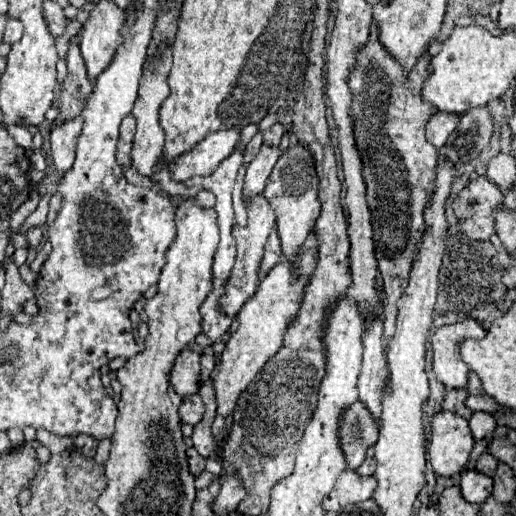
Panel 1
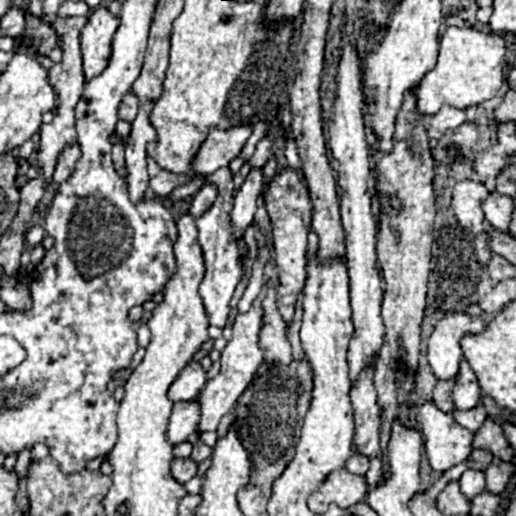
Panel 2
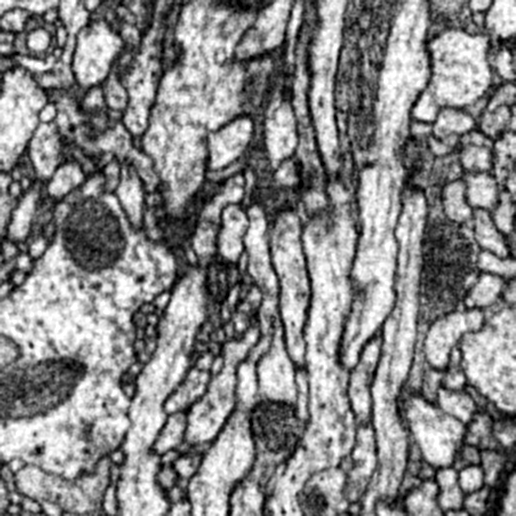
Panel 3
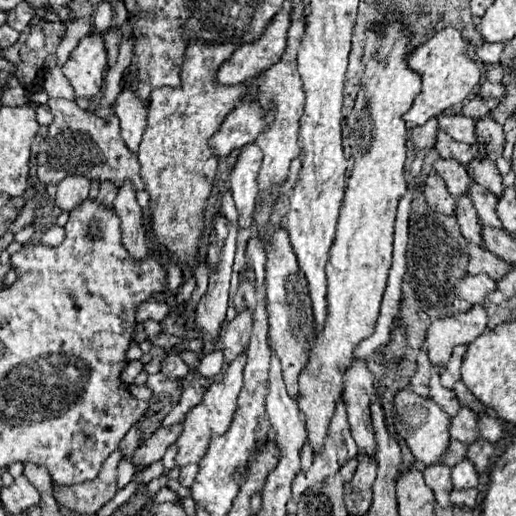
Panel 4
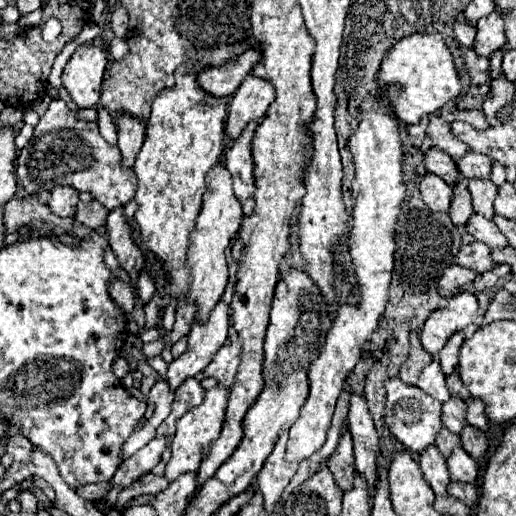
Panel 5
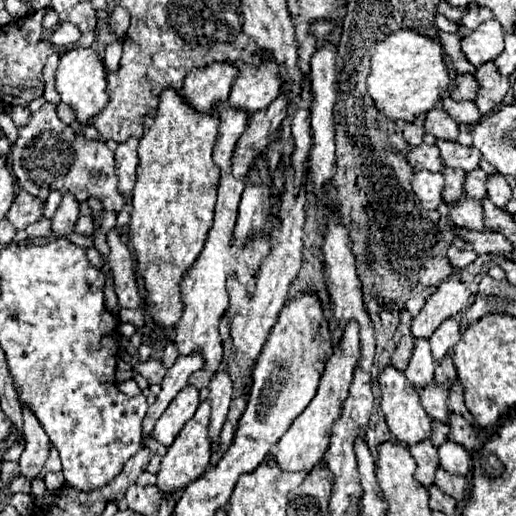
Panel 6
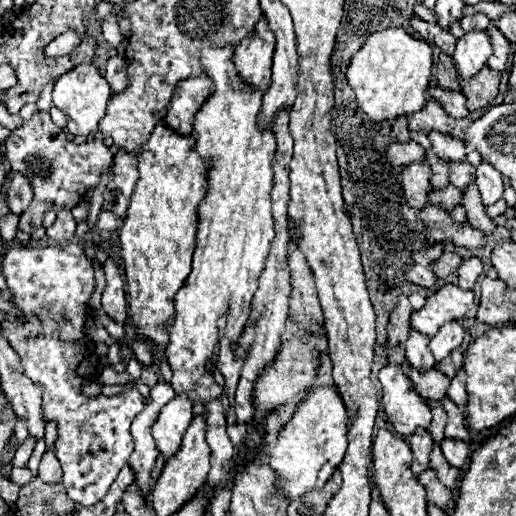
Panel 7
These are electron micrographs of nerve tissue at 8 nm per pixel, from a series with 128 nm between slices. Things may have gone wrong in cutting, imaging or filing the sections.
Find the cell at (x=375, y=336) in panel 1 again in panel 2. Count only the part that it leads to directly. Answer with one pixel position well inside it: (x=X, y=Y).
(x=367, y=410)

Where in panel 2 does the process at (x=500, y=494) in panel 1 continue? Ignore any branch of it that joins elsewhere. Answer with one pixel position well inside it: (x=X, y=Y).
(x=498, y=472)

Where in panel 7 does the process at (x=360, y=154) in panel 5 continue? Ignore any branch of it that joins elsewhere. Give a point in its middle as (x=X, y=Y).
(x=314, y=442)

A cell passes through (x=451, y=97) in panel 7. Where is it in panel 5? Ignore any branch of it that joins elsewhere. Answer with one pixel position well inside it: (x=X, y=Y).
(x=476, y=118)

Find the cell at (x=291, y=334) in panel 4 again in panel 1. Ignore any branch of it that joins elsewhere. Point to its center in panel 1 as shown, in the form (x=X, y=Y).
(x=292, y=190)

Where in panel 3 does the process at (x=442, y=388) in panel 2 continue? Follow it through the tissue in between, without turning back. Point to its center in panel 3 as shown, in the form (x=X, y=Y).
(x=433, y=380)

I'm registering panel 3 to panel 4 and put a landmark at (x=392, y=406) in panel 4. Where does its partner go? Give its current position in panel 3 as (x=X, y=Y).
(x=392, y=404)

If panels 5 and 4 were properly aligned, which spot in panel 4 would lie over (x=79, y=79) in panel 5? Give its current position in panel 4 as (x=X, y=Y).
(x=79, y=81)

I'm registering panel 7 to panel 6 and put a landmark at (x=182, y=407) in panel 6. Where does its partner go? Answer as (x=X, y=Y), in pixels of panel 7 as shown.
(x=181, y=408)

